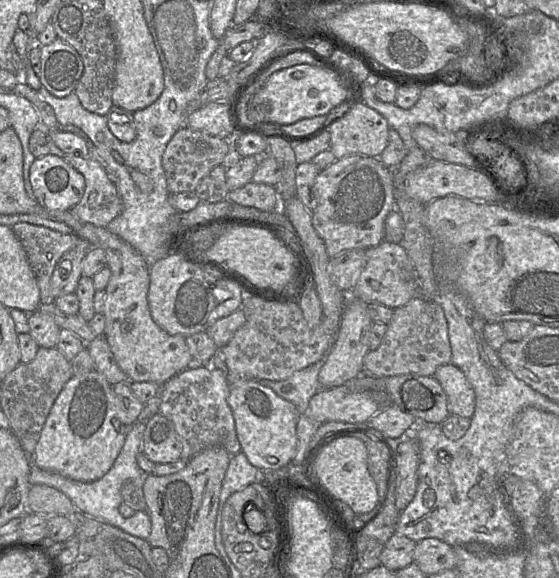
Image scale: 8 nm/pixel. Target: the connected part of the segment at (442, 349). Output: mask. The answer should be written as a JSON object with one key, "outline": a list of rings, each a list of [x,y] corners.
{"outline":[[[416,295],[407,304],[394,309],[387,331],[375,350],[364,358],[364,371],[375,377],[403,374],[434,376],[439,366],[451,363],[448,324],[437,299]]]}

